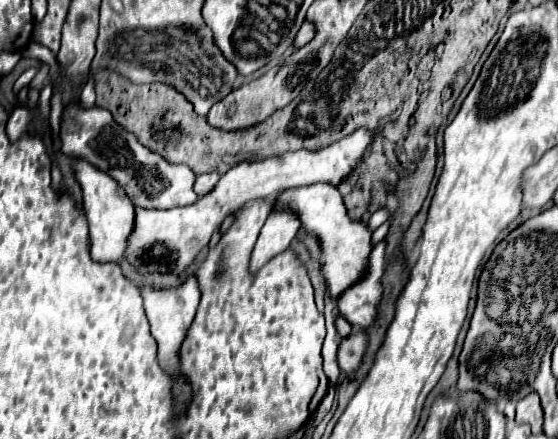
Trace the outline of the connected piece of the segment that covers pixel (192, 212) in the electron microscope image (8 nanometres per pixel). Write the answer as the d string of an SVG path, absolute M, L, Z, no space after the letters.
M357 128L353 134L321 148L321 150L295 150L285 152L279 156L269 156L263 160L241 162L231 168L227 174L221 176L219 184L207 194L201 196L195 204L185 208L171 208L171 210L145 210L137 208L135 228L129 236L129 246L125 252L125 260L133 264L139 272L167 272L175 268L177 272L185 270L199 254L201 248L209 244L213 230L231 214L233 210L241 208L245 202L279 194L287 188L299 188L315 182L331 182L339 186L353 174L363 160L365 150L371 146L373 134L367 128Z

